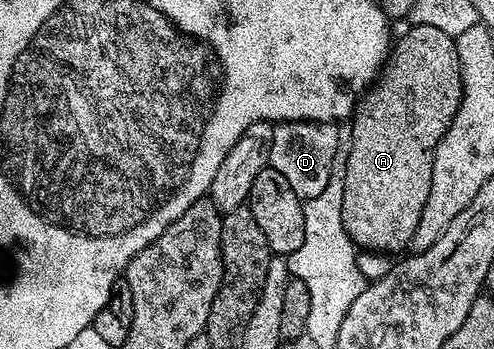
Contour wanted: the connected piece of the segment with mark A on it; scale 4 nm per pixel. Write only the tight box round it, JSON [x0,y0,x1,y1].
[343,24,461,254]

